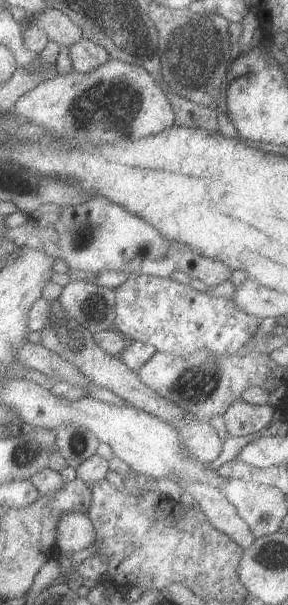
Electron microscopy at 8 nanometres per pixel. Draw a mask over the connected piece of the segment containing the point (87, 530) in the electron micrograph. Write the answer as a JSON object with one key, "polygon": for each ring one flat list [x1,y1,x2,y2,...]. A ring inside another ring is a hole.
{"polygon":[[69,513,59,523,59,551,77,553,95,545,95,541,97,541,97,528,90,514]]}

